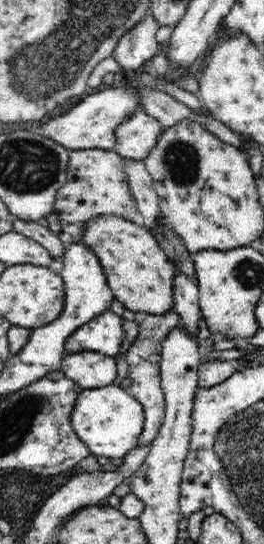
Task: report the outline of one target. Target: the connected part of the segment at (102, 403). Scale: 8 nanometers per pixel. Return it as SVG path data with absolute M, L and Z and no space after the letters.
M114 384L96 389L83 389L76 398L76 405L72 413L72 428L84 444L88 445L90 454L106 457L111 460L124 458L138 443L146 421L143 405L128 389L114 386Z

